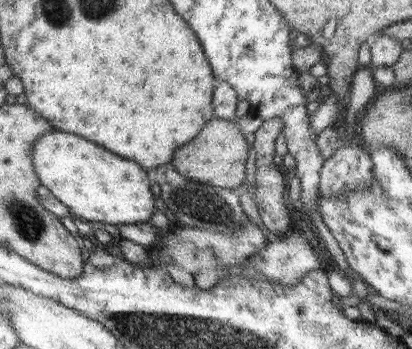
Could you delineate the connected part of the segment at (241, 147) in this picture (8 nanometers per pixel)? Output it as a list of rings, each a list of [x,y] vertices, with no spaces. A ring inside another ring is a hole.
[[[214,116],[192,140],[182,145],[172,159],[176,171],[214,189],[237,190],[245,179],[245,164],[248,157],[248,141],[239,124],[230,119]]]

